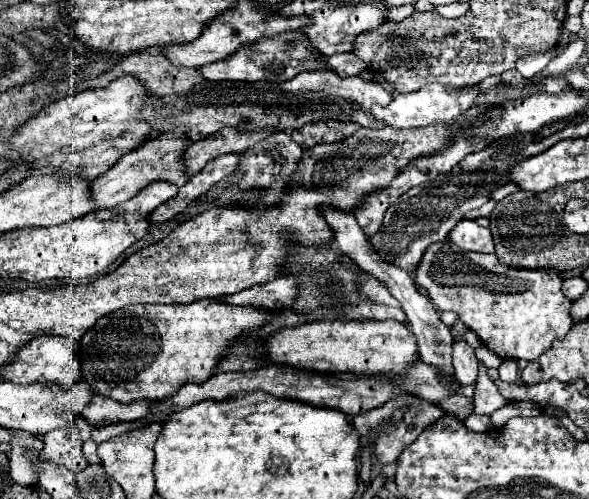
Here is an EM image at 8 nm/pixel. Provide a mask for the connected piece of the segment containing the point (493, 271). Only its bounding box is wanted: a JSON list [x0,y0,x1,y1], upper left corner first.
[415,241,573,361]

